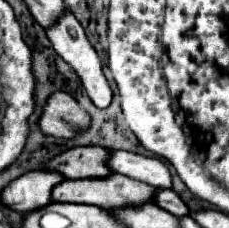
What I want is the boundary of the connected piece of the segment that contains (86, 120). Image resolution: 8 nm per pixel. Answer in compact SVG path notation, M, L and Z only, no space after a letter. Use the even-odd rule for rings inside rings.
M58 91L48 99L40 127L46 135L74 139L78 133L90 127L90 115L78 105L72 95Z

